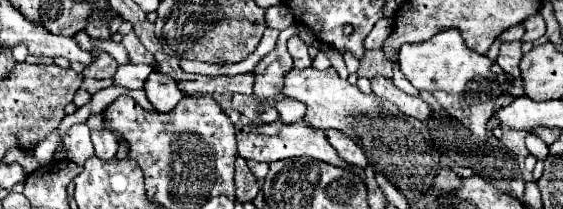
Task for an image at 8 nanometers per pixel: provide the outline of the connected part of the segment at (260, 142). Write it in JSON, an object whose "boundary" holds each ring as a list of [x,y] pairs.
{"boundary":[[[228,110],[228,116],[232,120],[232,124],[236,126],[236,142],[238,142],[238,156],[242,156],[244,160],[258,160],[258,162],[276,162],[276,160],[286,160],[286,158],[294,158],[294,156],[308,156],[308,158],[316,158],[322,162],[328,162],[332,166],[340,166],[344,168],[346,162],[336,154],[336,150],[330,146],[330,142],[326,140],[322,130],[310,130],[304,120],[298,120],[294,124],[282,124],[282,122],[272,122],[272,124],[264,124],[264,122],[252,122],[246,116],[238,114],[236,110]]]}

